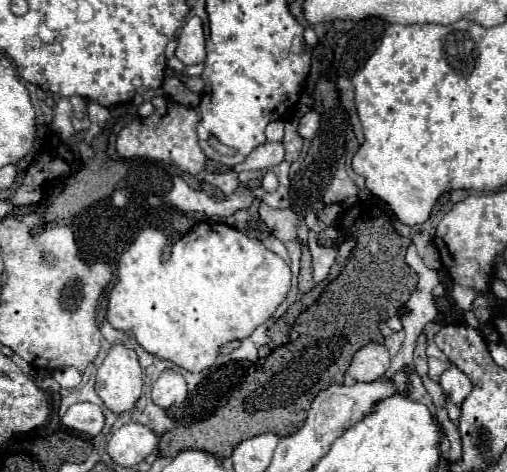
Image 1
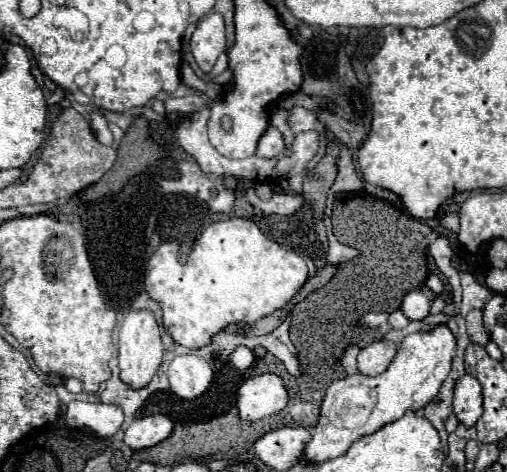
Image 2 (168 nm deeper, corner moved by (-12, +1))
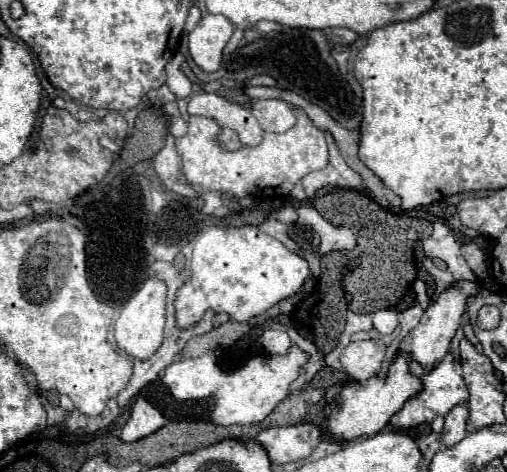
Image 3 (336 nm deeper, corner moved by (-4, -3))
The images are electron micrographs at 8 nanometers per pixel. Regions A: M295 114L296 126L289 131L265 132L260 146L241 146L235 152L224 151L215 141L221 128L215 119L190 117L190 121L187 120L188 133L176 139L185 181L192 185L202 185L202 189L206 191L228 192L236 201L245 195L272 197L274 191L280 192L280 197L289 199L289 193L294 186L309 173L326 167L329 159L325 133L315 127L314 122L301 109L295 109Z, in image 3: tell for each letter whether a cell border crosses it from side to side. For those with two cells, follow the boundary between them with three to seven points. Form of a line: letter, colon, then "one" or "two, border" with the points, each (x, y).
A: one

